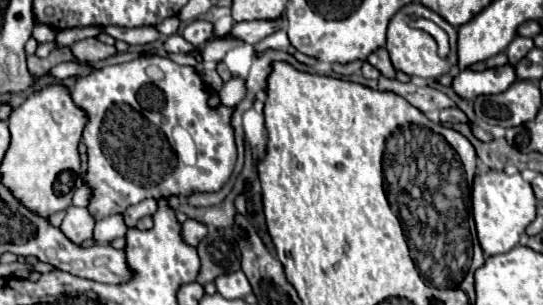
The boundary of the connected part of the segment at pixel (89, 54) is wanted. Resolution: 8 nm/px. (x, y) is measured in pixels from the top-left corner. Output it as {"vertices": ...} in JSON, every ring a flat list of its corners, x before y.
{"vertices":[[83,39,71,45,71,53,79,59,79,61,103,61,111,55,115,55,115,47,105,45,97,39]]}

